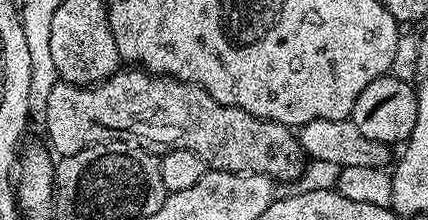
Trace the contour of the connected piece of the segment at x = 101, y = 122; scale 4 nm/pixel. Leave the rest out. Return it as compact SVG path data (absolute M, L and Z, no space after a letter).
M139 66L125 67L109 80L91 86L53 83L42 127L48 131L47 143L57 157L78 154L78 150L107 140L121 140L152 150L194 150L209 169L267 176L273 182L292 181L306 163L304 148L289 125L246 114L246 110L218 102L197 84L157 76Z

